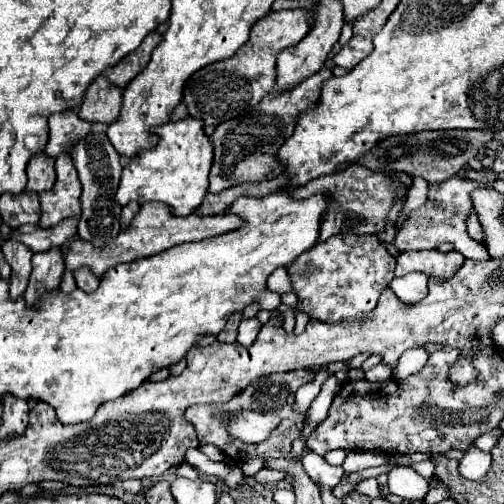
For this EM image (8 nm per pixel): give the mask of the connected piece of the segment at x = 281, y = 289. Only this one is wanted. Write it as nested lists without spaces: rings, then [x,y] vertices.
[[[279,267],[274,270],[267,279],[267,286],[279,295],[290,292],[292,287],[286,269]]]

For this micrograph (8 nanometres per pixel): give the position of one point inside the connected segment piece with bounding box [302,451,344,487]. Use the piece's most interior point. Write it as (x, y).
(318, 470)

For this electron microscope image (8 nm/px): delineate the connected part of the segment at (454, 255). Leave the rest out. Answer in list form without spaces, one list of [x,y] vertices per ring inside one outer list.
[[[406,251],[396,257],[396,277],[404,277],[412,271],[420,271],[426,277],[434,277],[436,281],[446,281],[460,269],[464,263],[464,255],[458,251],[440,253],[440,251]]]

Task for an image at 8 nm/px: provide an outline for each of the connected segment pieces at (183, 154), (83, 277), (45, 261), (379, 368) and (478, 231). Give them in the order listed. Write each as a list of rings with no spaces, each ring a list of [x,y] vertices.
[[[192,117],[160,125],[156,135],[160,135],[158,145],[140,153],[140,157],[132,157],[124,167],[116,191],[116,203],[124,207],[130,201],[140,205],[148,201],[160,201],[166,203],[176,215],[190,215],[202,205],[202,199],[208,191],[212,145],[202,131],[202,123]]]
[[[76,269],[76,273],[74,273],[74,279],[76,279],[76,285],[80,287],[80,289],[84,289],[84,291],[94,291],[96,287],[98,287],[98,277],[90,271],[90,269]]]
[[[62,247],[48,249],[44,253],[34,253],[32,257],[32,275],[24,299],[28,305],[34,305],[42,293],[60,287],[64,273],[64,253]]]
[[[378,363],[376,367],[366,371],[368,381],[386,381],[390,377],[392,377],[392,369],[390,369],[390,365],[384,365],[384,363]]]
[[[470,213],[470,217],[468,217],[466,223],[468,223],[468,235],[470,235],[470,239],[484,243],[484,233],[482,233],[482,227],[478,223],[478,215]]]

